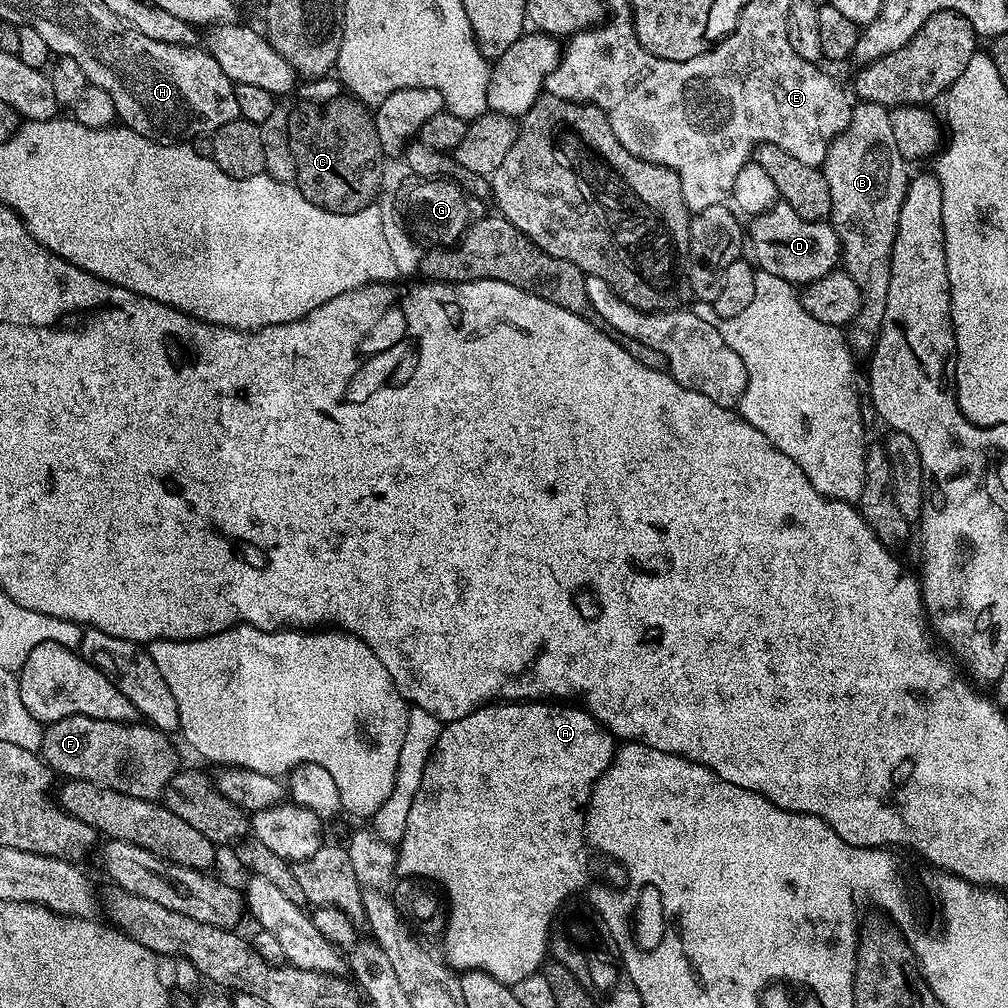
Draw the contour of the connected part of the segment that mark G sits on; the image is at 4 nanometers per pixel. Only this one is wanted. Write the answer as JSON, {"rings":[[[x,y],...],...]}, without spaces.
{"rings":[[[412,178],[409,181],[404,188],[402,208],[406,213],[407,227],[412,235],[425,245],[451,246],[463,236],[465,230],[475,220],[481,220],[486,215],[485,201],[481,197],[470,195],[458,182],[448,178],[439,180]]]}

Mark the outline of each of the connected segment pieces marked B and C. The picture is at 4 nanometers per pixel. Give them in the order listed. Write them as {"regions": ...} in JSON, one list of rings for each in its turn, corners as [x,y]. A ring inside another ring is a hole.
{"regions":[[[[857,103],[846,130],[828,146],[822,165],[830,186],[830,223],[840,239],[842,268],[850,274],[850,278],[854,278],[854,282],[858,282],[858,290],[864,296],[864,304],[846,332],[846,339],[856,354],[871,353],[876,339],[880,337],[890,290],[898,214],[902,210],[910,179],[909,165],[894,142],[889,113],[889,109],[880,104]]],[[[343,95],[325,104],[293,107],[288,113],[288,137],[300,193],[314,206],[350,214],[368,207],[381,195],[382,149],[373,113],[361,101]]]]}

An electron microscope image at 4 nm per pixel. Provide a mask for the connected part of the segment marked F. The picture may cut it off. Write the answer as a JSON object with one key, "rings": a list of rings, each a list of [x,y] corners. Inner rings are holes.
{"rings":[[[71,716],[47,725],[43,729],[39,755],[53,773],[69,780],[85,780],[94,782],[103,788],[118,790],[127,796],[143,800],[159,801],[168,783],[176,777],[176,748],[171,744],[169,733],[160,732],[147,722],[125,722],[123,720],[103,720],[89,716]]]}

